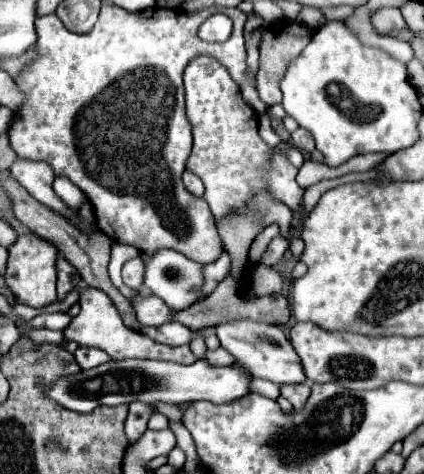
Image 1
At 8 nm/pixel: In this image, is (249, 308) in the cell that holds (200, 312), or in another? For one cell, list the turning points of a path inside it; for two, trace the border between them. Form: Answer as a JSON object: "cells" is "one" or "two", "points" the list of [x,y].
{"cells":"one","points":[[223,311]]}

